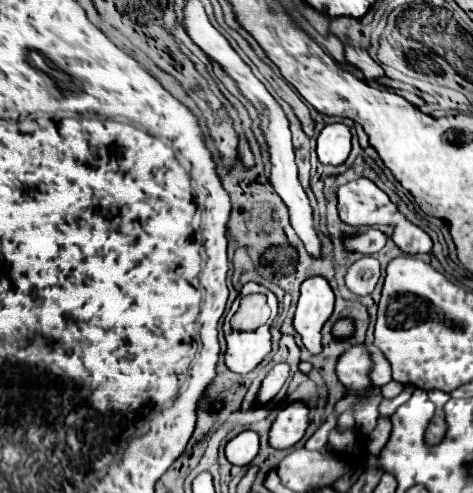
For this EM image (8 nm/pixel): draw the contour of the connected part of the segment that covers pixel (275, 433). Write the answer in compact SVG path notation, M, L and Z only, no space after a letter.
M291 402L285 408L279 410L271 432L269 432L269 444L275 450L287 450L291 446L295 446L309 424L309 408L305 402Z

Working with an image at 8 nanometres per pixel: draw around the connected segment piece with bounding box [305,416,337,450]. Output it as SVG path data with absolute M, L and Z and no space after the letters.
M329 416L321 426L319 426L319 430L307 440L307 444L305 444L305 448L307 450L323 450L325 448L325 444L327 444L327 434L329 434L329 430L335 426L335 418L333 416Z

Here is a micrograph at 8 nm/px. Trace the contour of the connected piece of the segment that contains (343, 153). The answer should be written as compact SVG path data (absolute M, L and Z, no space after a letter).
M327 124L317 138L317 156L323 164L339 166L351 152L351 132L345 124Z

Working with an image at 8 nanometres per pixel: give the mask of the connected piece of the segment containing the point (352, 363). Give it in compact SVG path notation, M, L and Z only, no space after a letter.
M365 344L363 346L351 346L337 362L337 376L343 382L345 388L365 388L369 386L369 374L371 360L367 356Z

